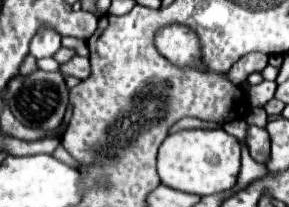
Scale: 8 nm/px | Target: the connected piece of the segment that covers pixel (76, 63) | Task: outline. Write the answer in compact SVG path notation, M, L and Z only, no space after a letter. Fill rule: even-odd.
M76 55L76 57L72 57L68 63L60 65L60 73L62 73L62 75L72 75L72 77L84 81L84 79L90 77L92 67L90 67L90 61L88 61L86 57Z

